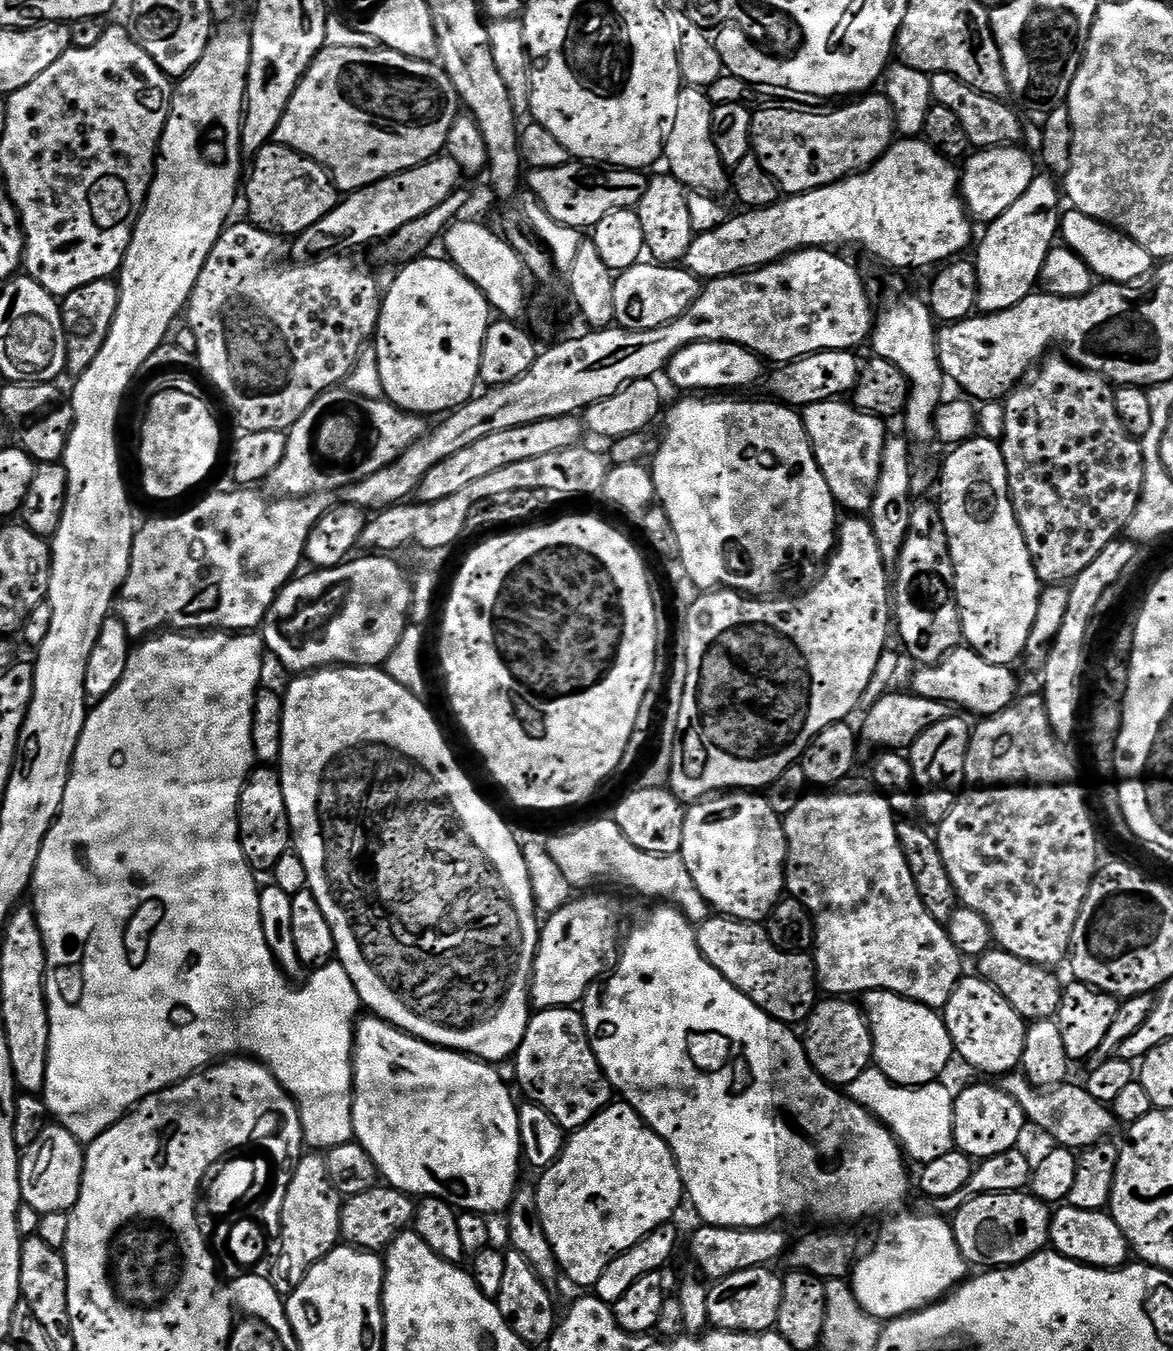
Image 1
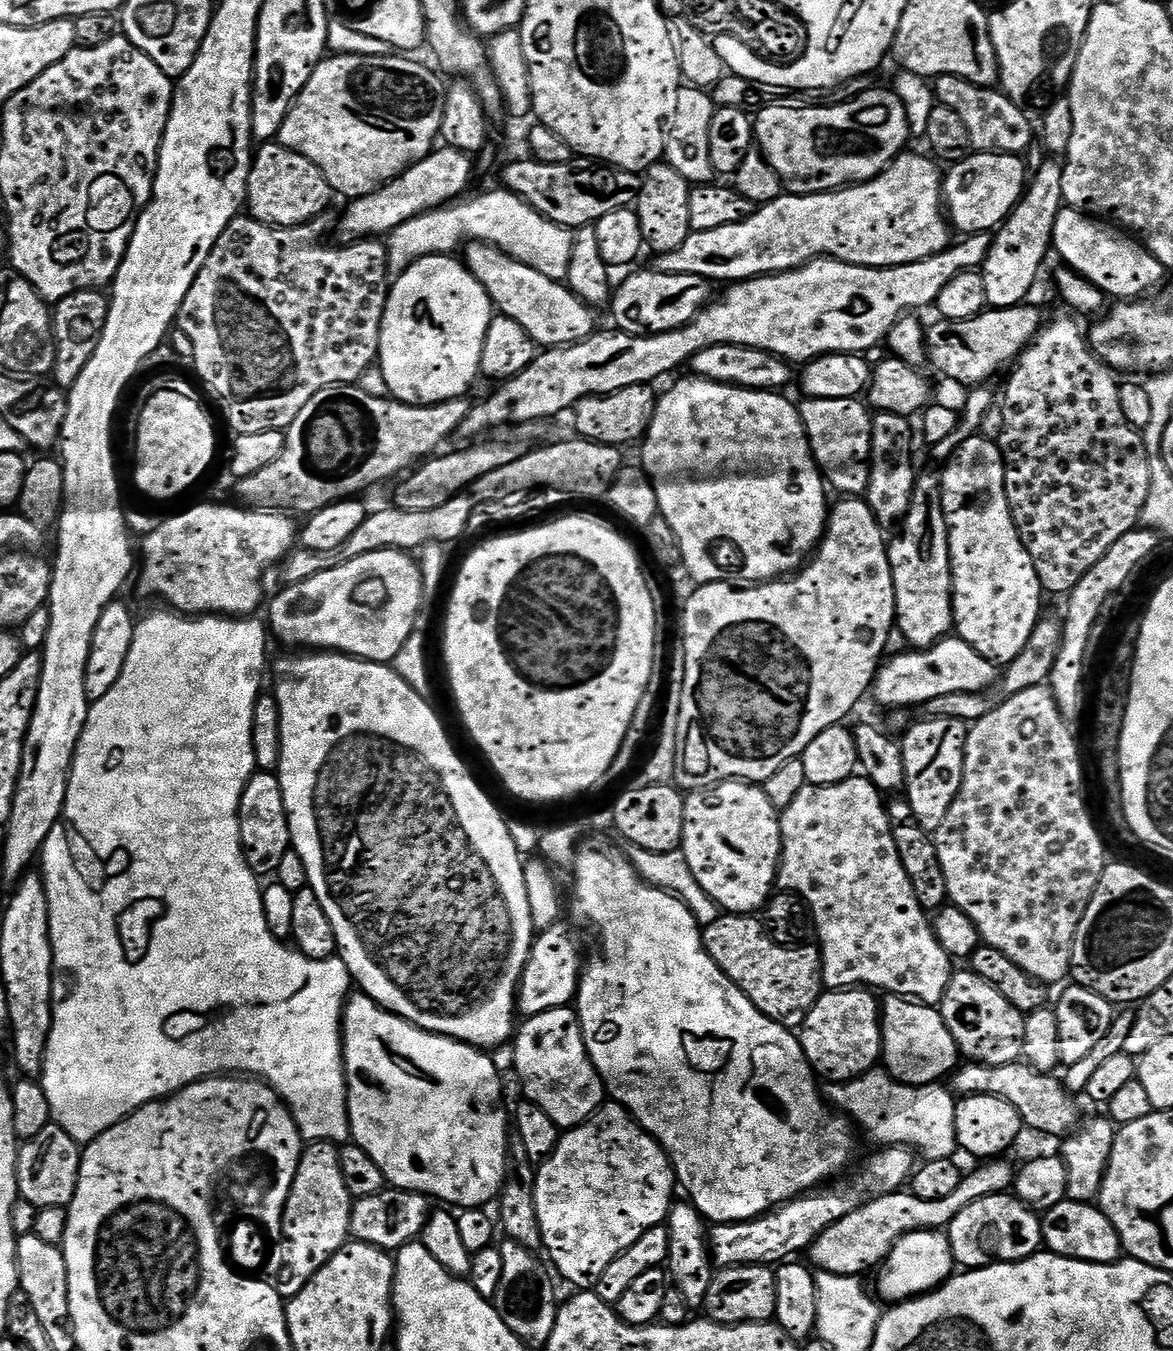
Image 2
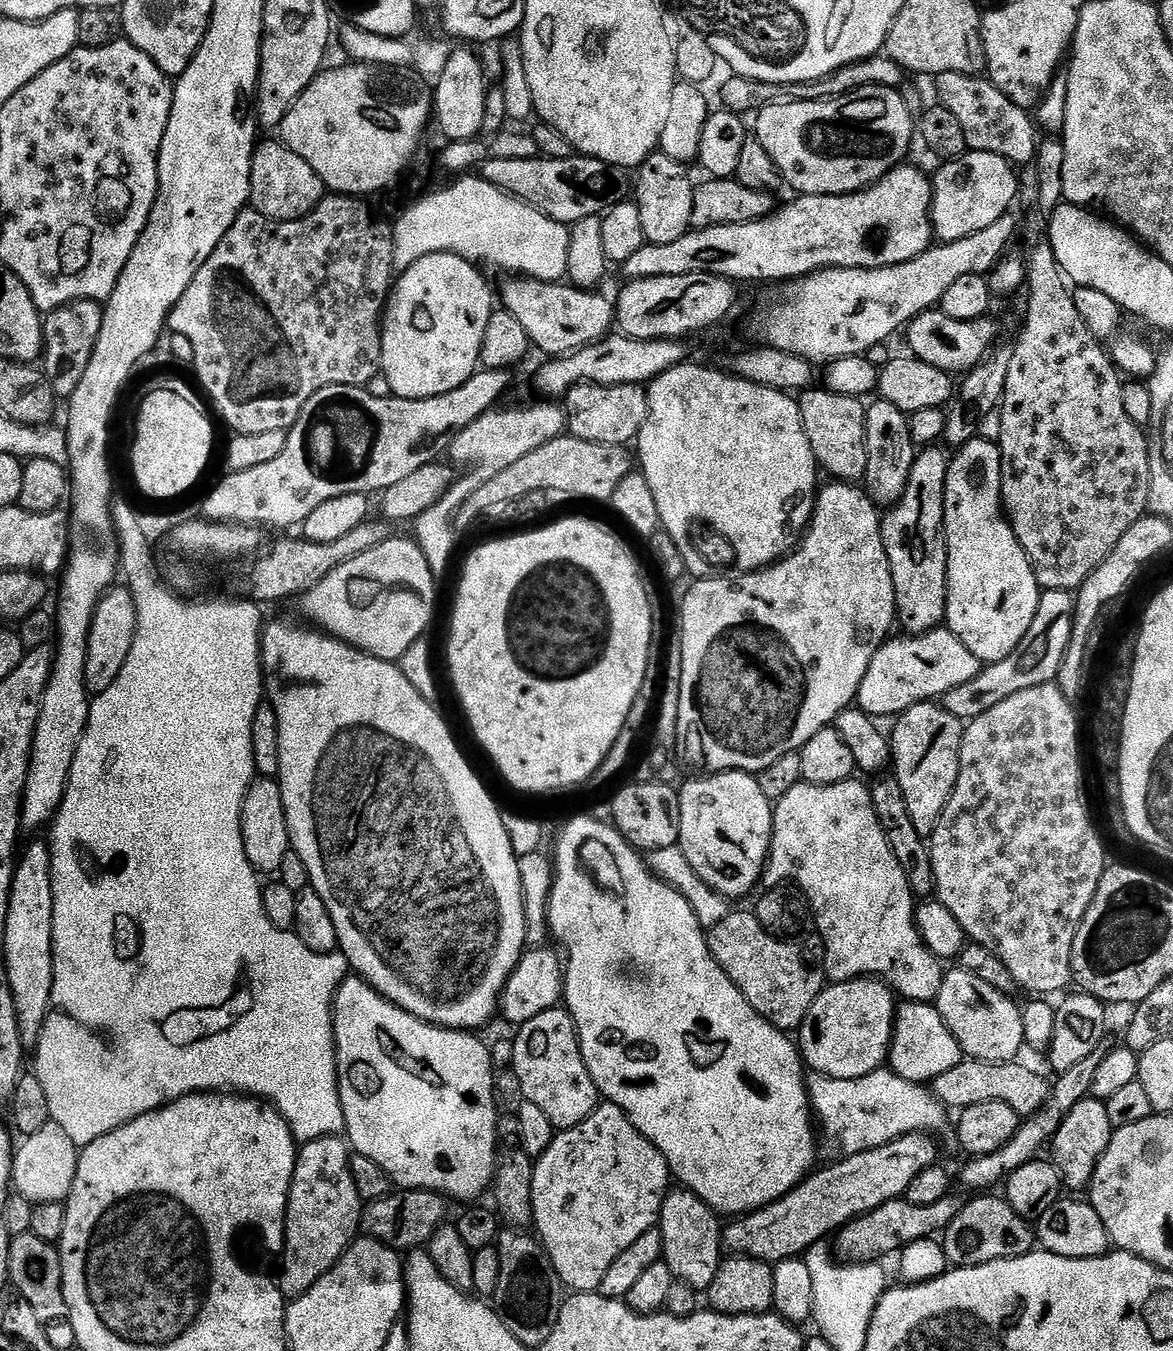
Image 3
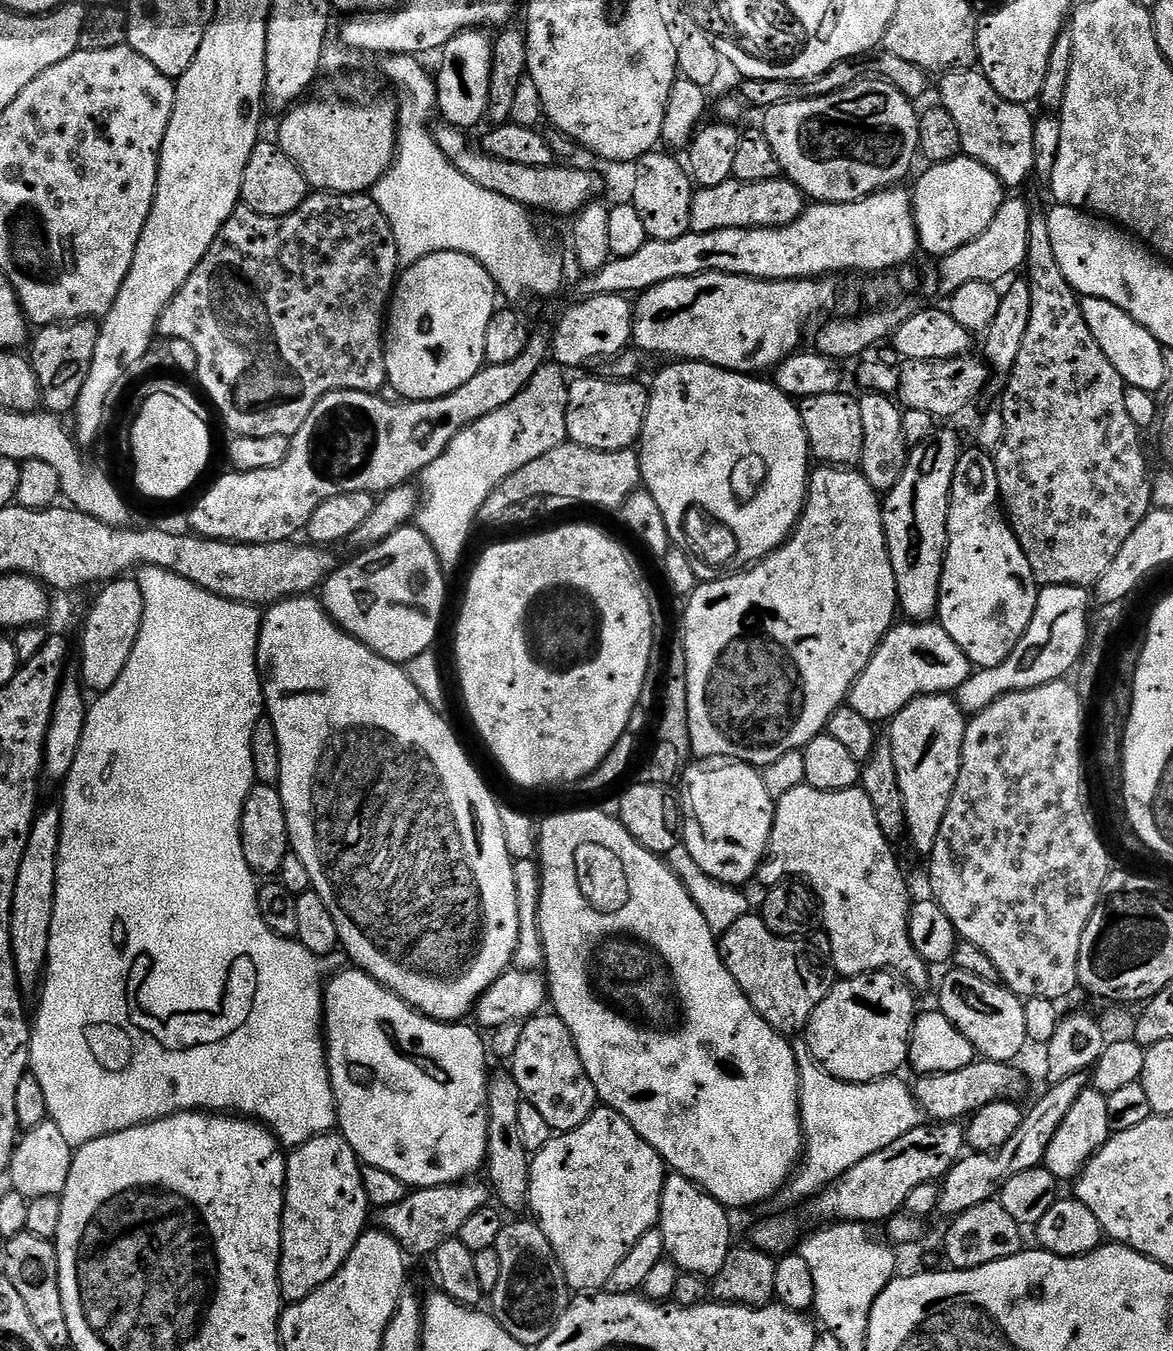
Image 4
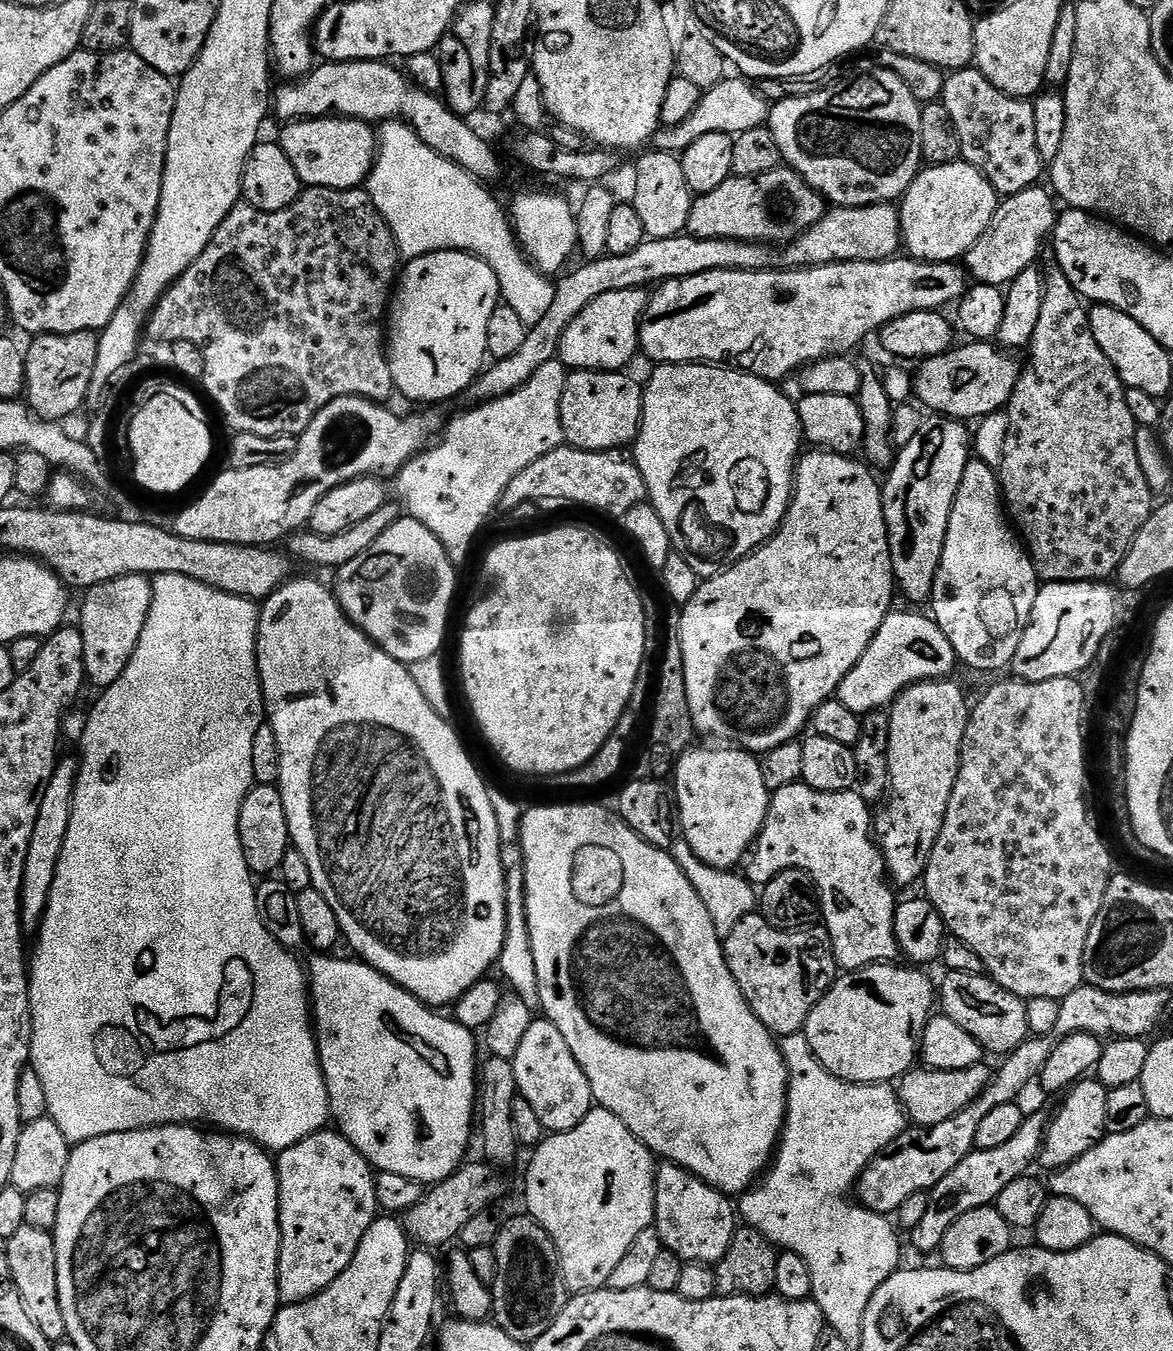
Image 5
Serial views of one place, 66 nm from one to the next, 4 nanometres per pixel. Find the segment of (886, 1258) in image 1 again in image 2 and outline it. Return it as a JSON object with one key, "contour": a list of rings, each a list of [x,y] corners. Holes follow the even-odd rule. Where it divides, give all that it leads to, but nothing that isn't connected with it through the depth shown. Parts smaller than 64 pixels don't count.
{"contour":[[[943,1231],[906,1234],[896,1243],[879,1273],[881,1274],[879,1299],[884,1302],[903,1302],[935,1292],[941,1284],[952,1279],[956,1267],[957,1262],[952,1257],[950,1242]]]}

